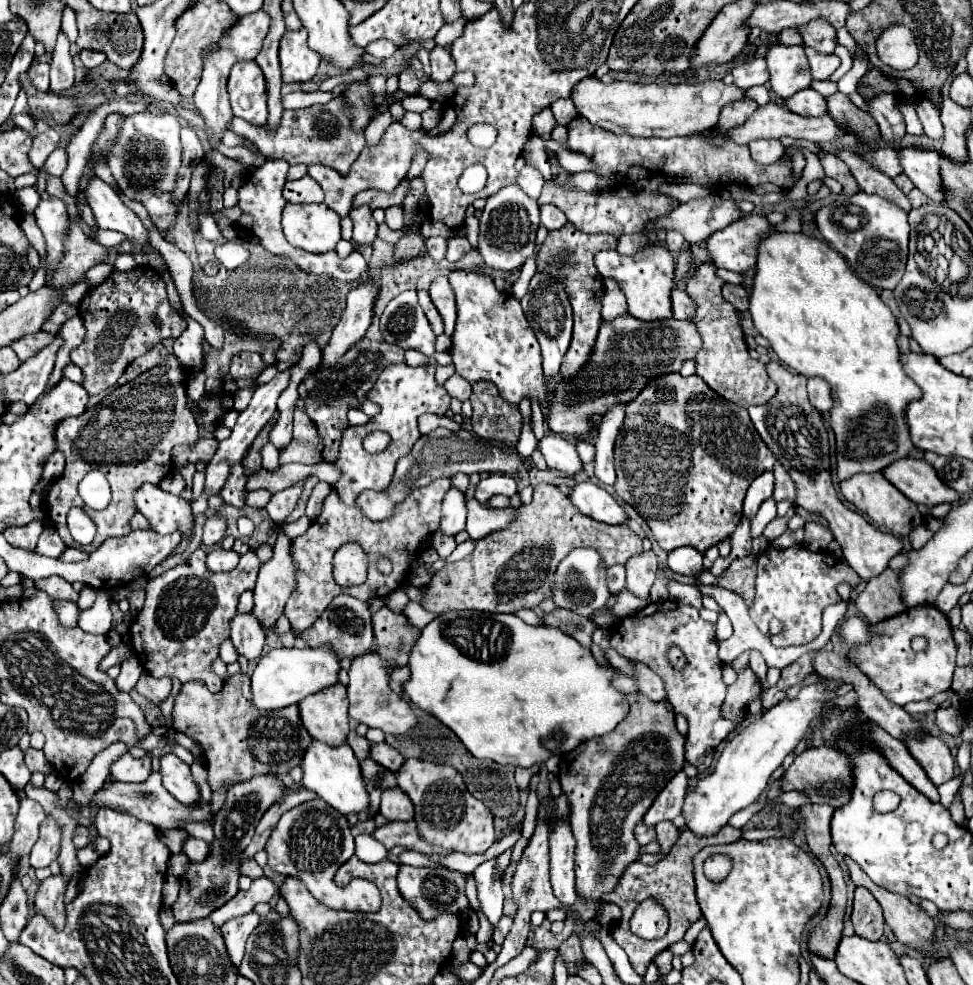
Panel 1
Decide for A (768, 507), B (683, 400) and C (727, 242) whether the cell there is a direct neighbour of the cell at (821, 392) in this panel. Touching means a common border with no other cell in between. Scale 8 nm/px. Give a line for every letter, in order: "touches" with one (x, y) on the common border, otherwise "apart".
A: apart
B: apart
C: apart

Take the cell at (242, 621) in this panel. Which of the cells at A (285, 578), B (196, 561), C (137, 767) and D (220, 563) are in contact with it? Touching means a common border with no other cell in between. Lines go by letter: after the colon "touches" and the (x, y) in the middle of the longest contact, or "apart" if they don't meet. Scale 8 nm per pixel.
A: touches (257, 618)
B: touches (229, 623)
C: apart
D: apart

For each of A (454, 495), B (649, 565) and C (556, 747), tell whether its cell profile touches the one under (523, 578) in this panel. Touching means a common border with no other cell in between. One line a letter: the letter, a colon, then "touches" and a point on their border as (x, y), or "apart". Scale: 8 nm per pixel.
A: apart
B: touches (634, 556)
C: touches (477, 610)

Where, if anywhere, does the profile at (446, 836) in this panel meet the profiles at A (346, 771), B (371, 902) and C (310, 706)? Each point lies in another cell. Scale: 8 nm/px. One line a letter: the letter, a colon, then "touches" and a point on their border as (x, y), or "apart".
A: apart
B: apart
C: apart

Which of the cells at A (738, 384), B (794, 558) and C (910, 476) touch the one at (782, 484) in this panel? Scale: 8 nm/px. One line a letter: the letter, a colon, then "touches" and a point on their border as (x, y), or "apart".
A: apart
B: apart
C: apart

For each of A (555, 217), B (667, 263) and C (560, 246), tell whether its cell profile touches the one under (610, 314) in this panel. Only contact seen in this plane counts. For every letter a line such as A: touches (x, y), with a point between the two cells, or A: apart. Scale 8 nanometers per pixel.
A: apart
B: touches (620, 289)
C: touches (603, 293)

